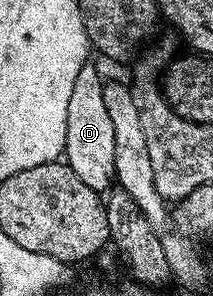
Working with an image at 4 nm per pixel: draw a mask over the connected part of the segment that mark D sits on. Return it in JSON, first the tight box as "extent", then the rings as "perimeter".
{"extent":[63,62,115,194],"perimeter":[[[92,62],[81,66],[79,75],[72,84],[71,99],[68,100],[63,150],[67,165],[88,188],[101,194],[109,191],[115,174],[115,137],[112,120],[105,110],[104,86],[104,78],[101,78]]]}

